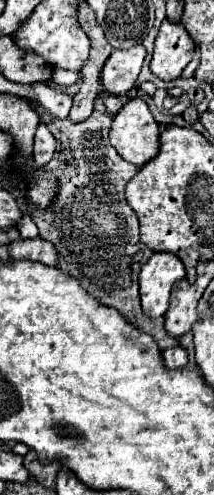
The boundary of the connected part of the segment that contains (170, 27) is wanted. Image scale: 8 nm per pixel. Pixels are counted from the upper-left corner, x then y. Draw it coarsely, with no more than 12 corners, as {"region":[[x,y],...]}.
{"region":[[165,18],[151,72],[179,78],[195,44],[183,22]]}

